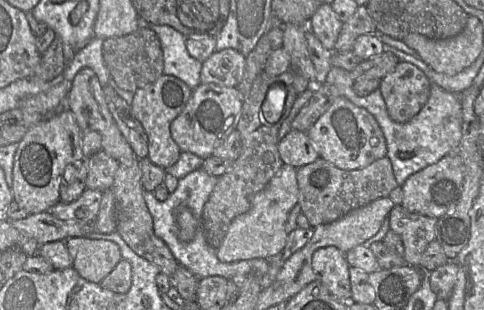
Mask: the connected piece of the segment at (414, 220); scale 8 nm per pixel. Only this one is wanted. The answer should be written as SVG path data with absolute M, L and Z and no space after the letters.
M395 205L388 218L390 231L401 237L406 264L419 268L427 246L436 240L437 218L409 212L400 205Z

